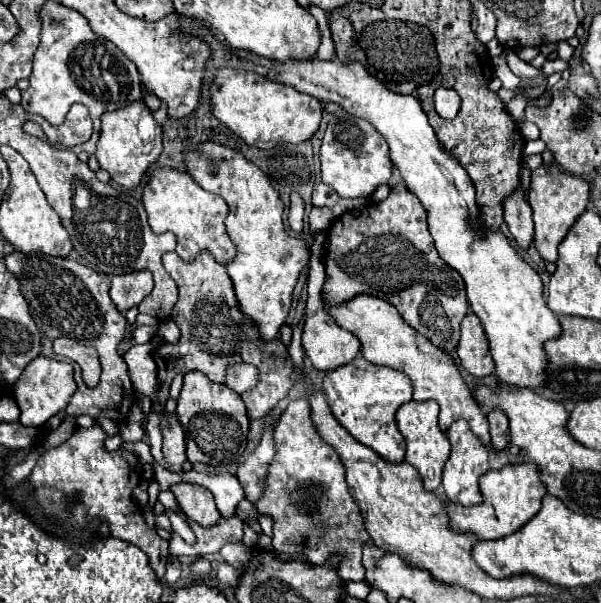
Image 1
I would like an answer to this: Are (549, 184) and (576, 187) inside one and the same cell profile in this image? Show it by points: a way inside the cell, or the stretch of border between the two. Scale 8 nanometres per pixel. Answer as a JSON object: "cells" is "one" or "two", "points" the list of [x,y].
{"cells":"one","points":[[563,179]]}

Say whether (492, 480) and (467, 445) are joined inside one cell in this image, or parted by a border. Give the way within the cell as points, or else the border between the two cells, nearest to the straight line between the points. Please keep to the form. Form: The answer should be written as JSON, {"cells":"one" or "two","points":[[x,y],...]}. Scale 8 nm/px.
{"cells":"two","points":[[443,498],[447,498],[449,501],[453,500],[462,506],[479,505],[479,503],[482,503],[479,479],[490,470]]}

